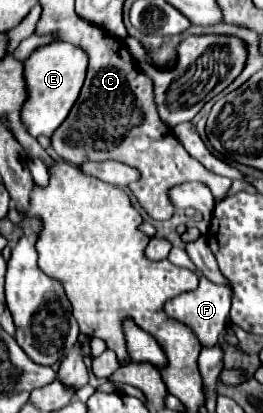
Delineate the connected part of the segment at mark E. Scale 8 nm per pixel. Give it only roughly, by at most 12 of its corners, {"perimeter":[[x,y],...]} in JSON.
{"perimeter":[[70,43],[38,47],[22,65],[20,111],[32,137],[52,135],[86,77]]}

